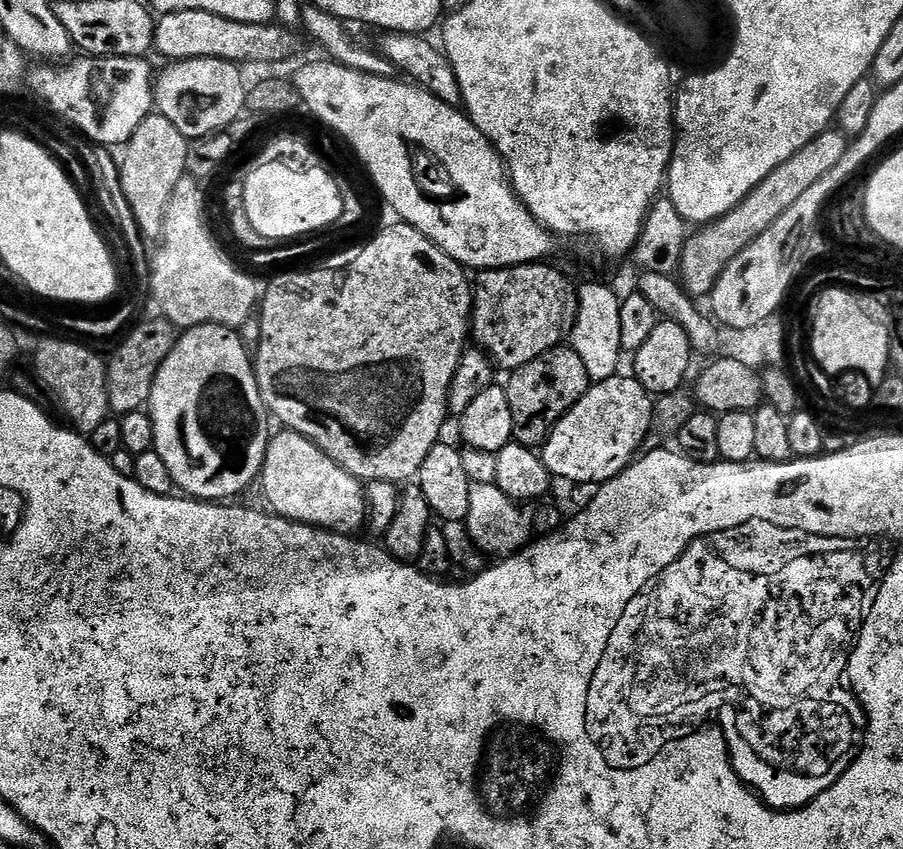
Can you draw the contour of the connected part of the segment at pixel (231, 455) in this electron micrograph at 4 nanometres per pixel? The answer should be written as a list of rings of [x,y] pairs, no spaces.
[[[199,324],[196,328],[187,329],[177,339],[176,345],[172,347],[170,354],[166,358],[166,362],[162,362],[162,366],[154,378],[154,386],[152,387],[152,393],[148,399],[146,408],[154,422],[154,442],[156,443],[154,450],[162,458],[162,462],[166,462],[166,466],[170,470],[170,478],[173,485],[185,497],[213,502],[228,502],[233,498],[239,497],[236,495],[239,492],[246,491],[251,484],[255,485],[257,483],[260,473],[264,470],[264,459],[266,458],[266,450],[268,449],[270,439],[270,431],[268,432],[270,413],[264,407],[264,399],[258,390],[253,357],[250,355],[249,349],[244,347],[244,342],[240,338],[239,331],[224,328],[221,324]]]

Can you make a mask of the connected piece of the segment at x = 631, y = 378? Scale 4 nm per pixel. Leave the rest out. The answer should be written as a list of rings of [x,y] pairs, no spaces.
[[[617,374],[593,383],[588,393],[553,426],[551,434],[544,441],[542,459],[546,470],[555,479],[557,476],[558,479],[569,480],[572,484],[599,486],[613,480],[637,459],[638,453],[645,447],[644,439],[649,439],[652,430],[653,403],[653,397],[636,381],[635,375]]]

